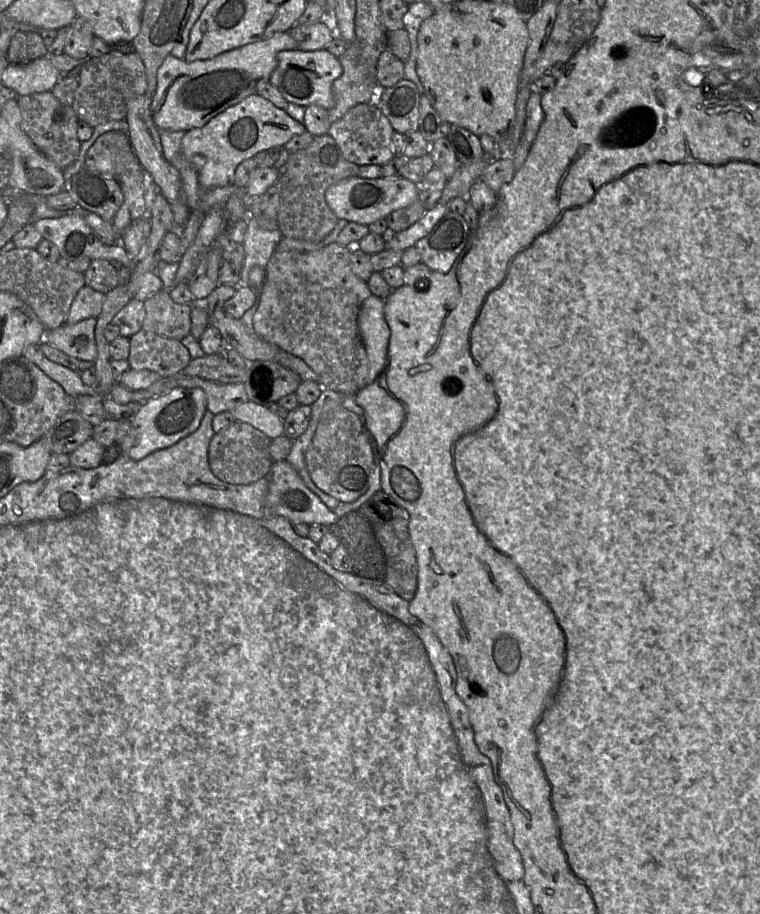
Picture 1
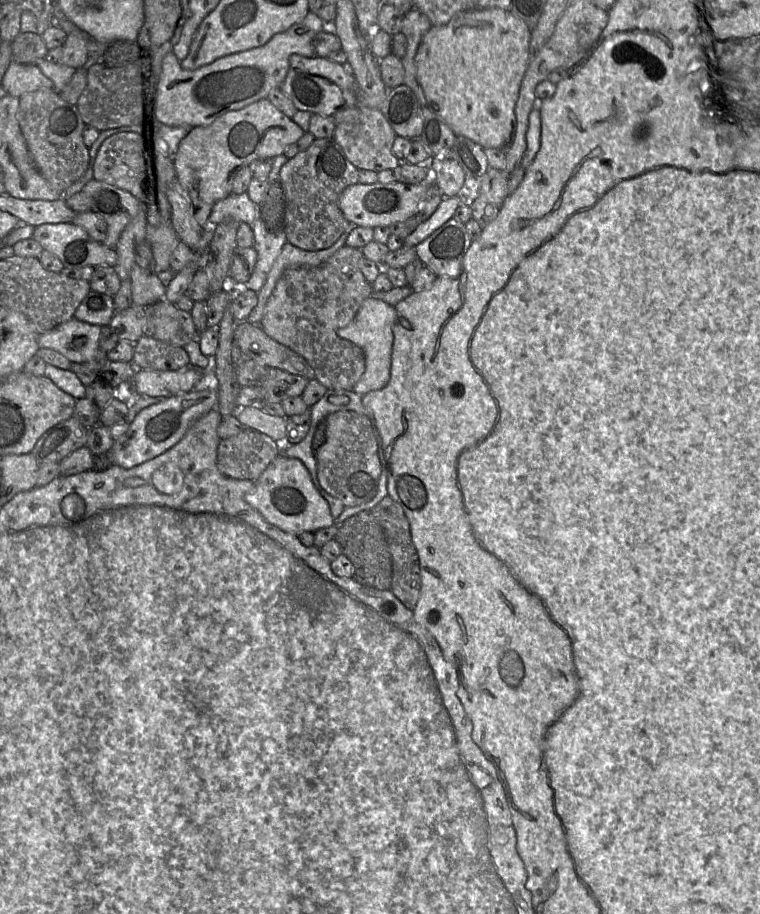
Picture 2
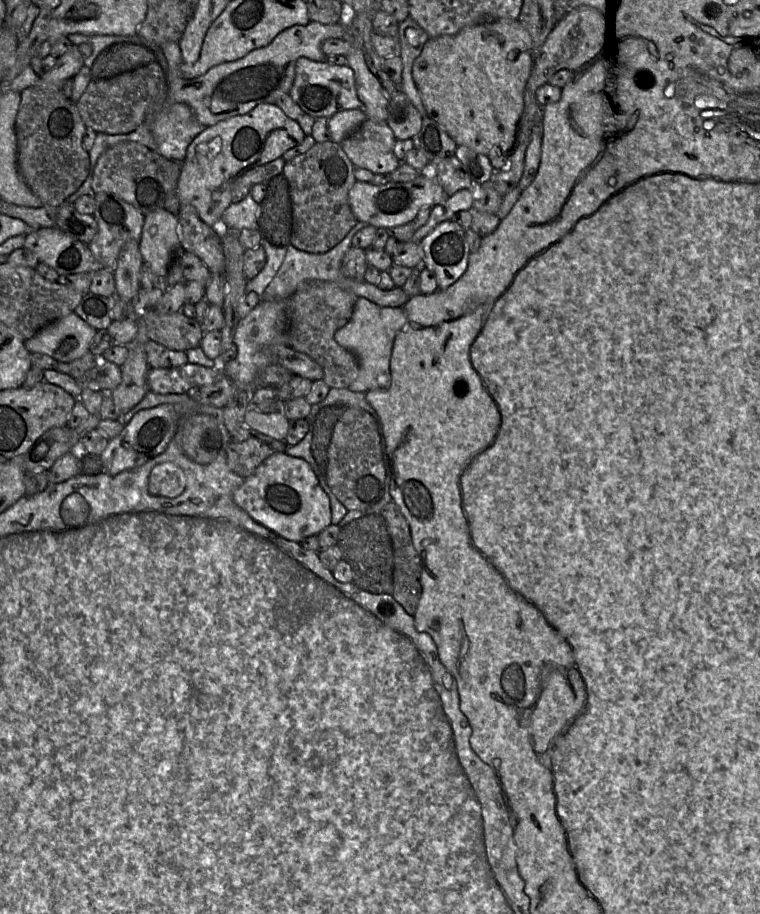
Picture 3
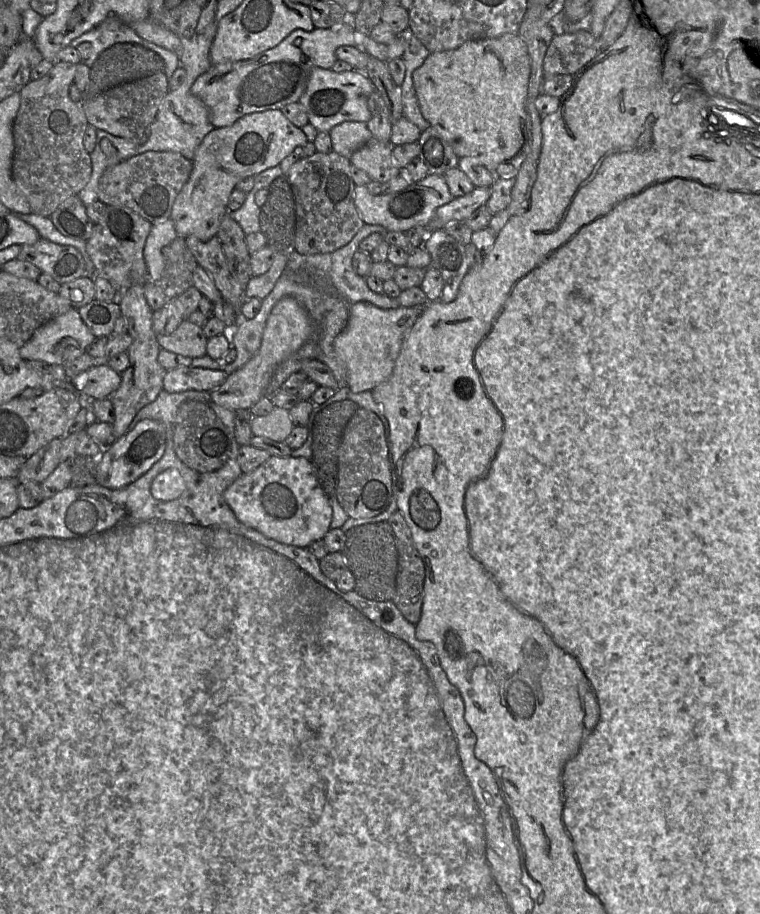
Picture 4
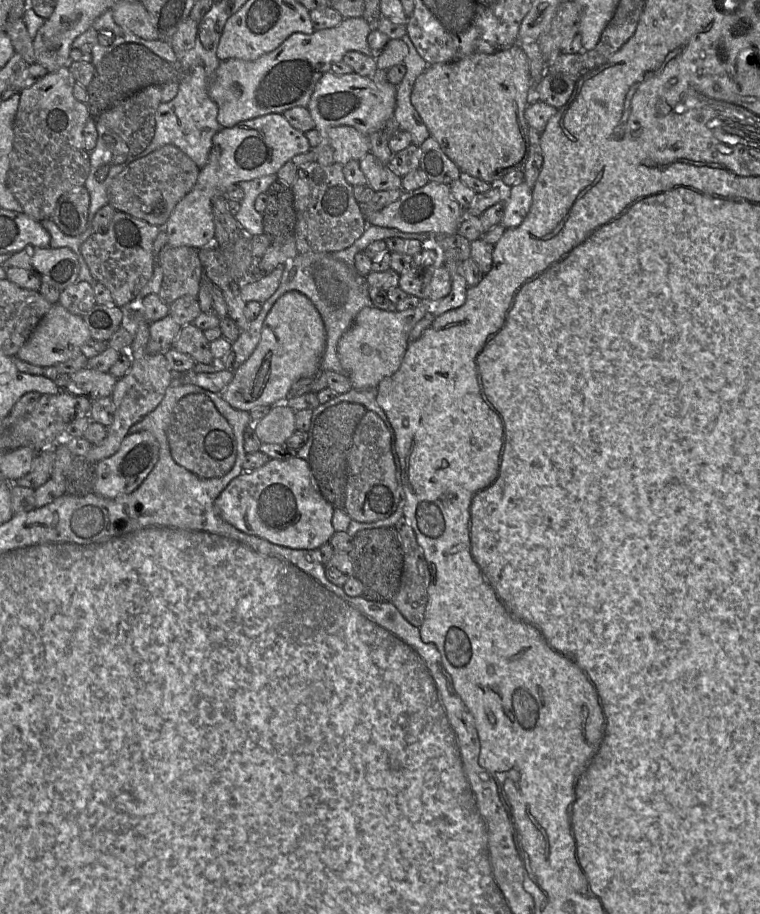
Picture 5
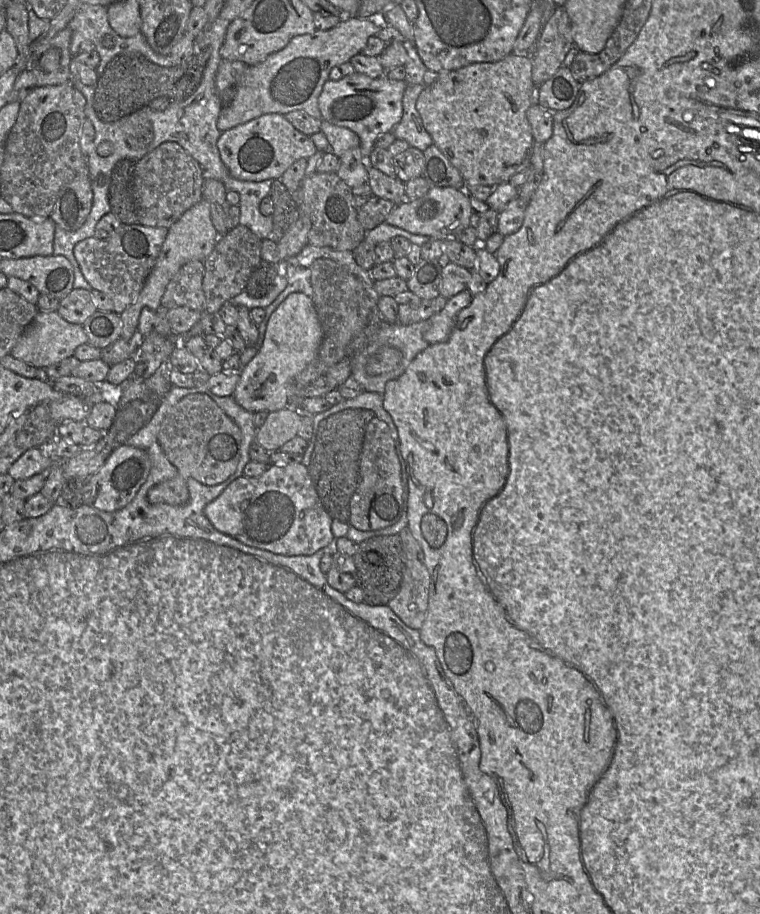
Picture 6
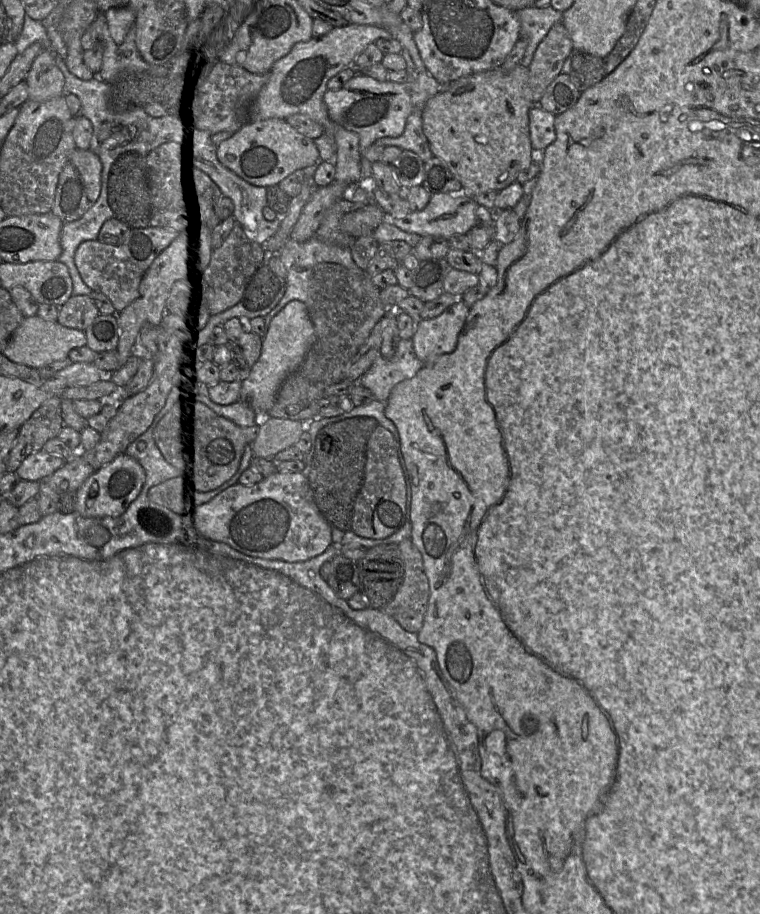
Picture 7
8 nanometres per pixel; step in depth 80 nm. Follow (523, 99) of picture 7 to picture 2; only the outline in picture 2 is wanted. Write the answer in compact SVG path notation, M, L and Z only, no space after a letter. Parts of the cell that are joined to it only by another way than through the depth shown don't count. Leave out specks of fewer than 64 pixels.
M509 9L466 10L444 26L432 26L423 36L415 57L416 80L428 107L455 135L466 137L482 148L506 149L515 131L515 107L521 81L532 59L529 42L530 29Z

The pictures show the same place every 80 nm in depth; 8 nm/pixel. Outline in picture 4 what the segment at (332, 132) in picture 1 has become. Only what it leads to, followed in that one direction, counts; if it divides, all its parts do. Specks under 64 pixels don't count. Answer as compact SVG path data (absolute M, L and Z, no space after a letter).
M372 138L351 155L350 162L366 172L371 181L387 183L401 171L393 162L392 148L390 142L381 142Z

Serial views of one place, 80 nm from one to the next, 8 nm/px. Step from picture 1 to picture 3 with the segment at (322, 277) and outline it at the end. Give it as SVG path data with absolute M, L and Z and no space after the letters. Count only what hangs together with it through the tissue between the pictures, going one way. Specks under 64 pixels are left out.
M351 246L341 264L342 278L333 281L310 281L300 286L289 298L290 324L286 346L310 356L324 371L323 380L331 388L348 388L356 379L359 364L356 356L337 343L335 333L350 320L358 297L348 289L350 281L365 281L365 250Z

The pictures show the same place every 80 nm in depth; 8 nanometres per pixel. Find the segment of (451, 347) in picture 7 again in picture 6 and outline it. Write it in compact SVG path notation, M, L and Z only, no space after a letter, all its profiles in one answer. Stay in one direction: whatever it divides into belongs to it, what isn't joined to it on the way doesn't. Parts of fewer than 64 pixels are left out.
M467 289L459 292L447 300L440 312L427 320L429 327L423 337L428 345L443 343L449 339L458 313L470 304L472 297Z

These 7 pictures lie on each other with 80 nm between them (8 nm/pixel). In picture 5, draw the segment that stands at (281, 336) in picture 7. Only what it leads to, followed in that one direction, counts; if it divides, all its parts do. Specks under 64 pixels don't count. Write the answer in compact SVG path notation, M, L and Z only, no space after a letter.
M288 292L269 311L255 351L233 371L232 381L220 396L233 408L249 413L258 406L282 404L296 381L314 378L322 371L320 360L325 345L325 326L313 303L300 292Z

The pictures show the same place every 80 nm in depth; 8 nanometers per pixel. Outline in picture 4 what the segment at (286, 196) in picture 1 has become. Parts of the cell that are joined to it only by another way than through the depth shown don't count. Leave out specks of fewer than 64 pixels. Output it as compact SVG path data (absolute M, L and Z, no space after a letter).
M331 151L315 152L294 163L286 178L292 189L296 228L294 251L301 255L325 254L347 245L364 225L353 201L356 187L350 169L350 159Z

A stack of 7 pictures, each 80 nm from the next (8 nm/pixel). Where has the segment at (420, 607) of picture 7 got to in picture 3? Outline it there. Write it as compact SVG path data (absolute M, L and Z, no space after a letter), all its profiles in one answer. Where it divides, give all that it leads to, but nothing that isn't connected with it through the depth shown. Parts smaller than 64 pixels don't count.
M391 501L380 511L390 530L393 551L392 596L414 616L422 595L422 563L414 547L408 521Z

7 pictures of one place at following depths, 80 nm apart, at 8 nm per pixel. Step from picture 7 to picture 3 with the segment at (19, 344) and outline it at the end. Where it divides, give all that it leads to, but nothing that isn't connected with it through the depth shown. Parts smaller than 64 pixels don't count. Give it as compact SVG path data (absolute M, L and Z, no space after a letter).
M72 312L44 326L25 341L25 347L31 354L42 353L70 363L89 352L96 333L96 329Z

